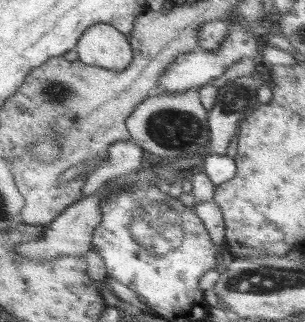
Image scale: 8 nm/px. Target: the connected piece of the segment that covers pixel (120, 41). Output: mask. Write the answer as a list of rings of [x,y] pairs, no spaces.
[[[108,23],[91,26],[75,46],[79,60],[92,66],[121,70],[133,61],[127,35]]]

